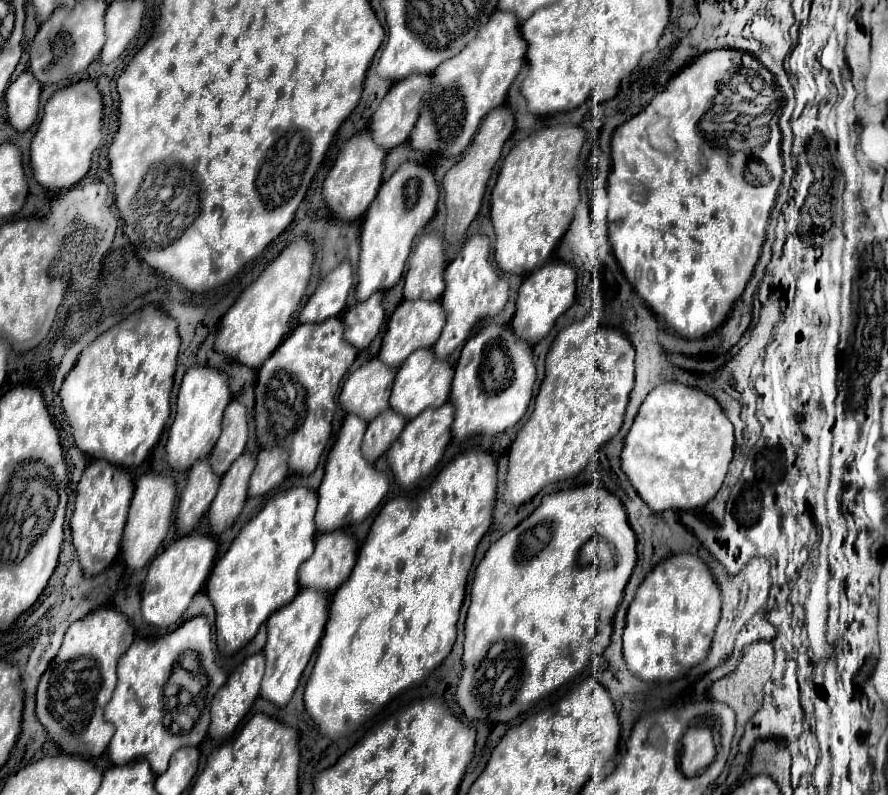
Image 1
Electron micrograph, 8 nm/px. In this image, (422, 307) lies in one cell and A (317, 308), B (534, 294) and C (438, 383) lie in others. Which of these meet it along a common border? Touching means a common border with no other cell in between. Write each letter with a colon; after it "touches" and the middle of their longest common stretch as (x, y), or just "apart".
A: apart
B: apart
C: touches (412, 352)

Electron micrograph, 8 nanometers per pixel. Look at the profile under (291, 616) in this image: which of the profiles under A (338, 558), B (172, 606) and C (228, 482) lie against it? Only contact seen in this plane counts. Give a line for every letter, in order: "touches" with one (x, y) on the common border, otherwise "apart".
A: touches (316, 589)
B: apart
C: apart

